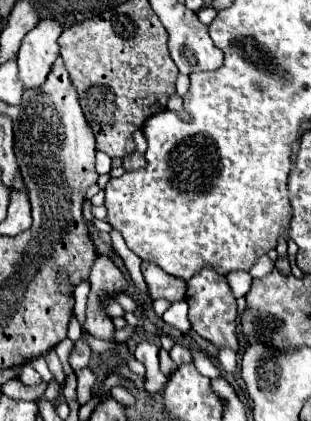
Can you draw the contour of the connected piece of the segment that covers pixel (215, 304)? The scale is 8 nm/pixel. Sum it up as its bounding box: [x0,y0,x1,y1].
[186,268,238,352]

